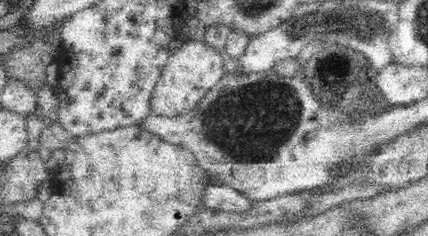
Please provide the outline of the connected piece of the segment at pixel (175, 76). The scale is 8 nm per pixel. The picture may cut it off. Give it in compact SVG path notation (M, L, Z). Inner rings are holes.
M181 39L172 49L150 100L150 114L178 115L195 108L196 104L226 74L224 51L203 40Z

